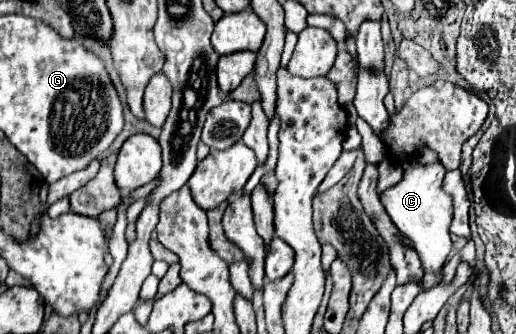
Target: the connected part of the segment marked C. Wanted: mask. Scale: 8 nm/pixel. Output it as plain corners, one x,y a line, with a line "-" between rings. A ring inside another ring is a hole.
416,165
404,173
404,179
388,189
380,201
384,203
388,215
392,217
394,225
412,241
422,267
424,267
424,287
430,289
438,285
442,265
450,253
452,241
450,241
450,221
452,221
452,199
442,191
442,179
444,179
444,165

